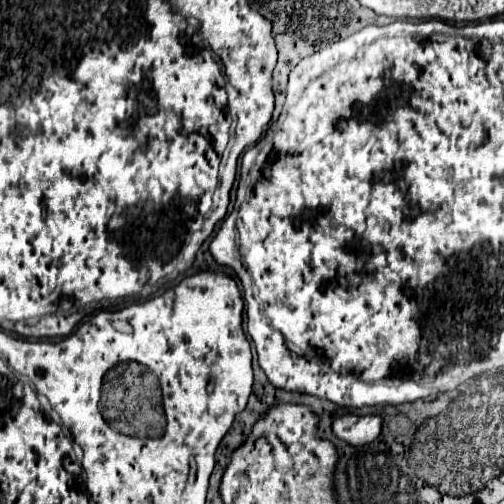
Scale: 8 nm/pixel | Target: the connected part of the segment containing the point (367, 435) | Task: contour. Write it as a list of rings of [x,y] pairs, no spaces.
[[[345,414],[345,416],[339,416],[331,428],[339,440],[343,440],[351,446],[363,446],[363,444],[373,442],[379,436],[381,418],[379,416]]]

